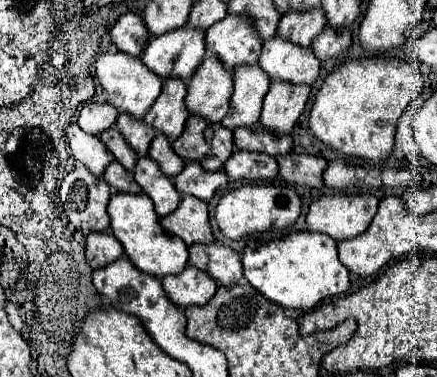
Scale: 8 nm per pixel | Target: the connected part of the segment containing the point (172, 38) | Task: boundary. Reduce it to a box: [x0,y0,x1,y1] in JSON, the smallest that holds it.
[142,27,206,79]

